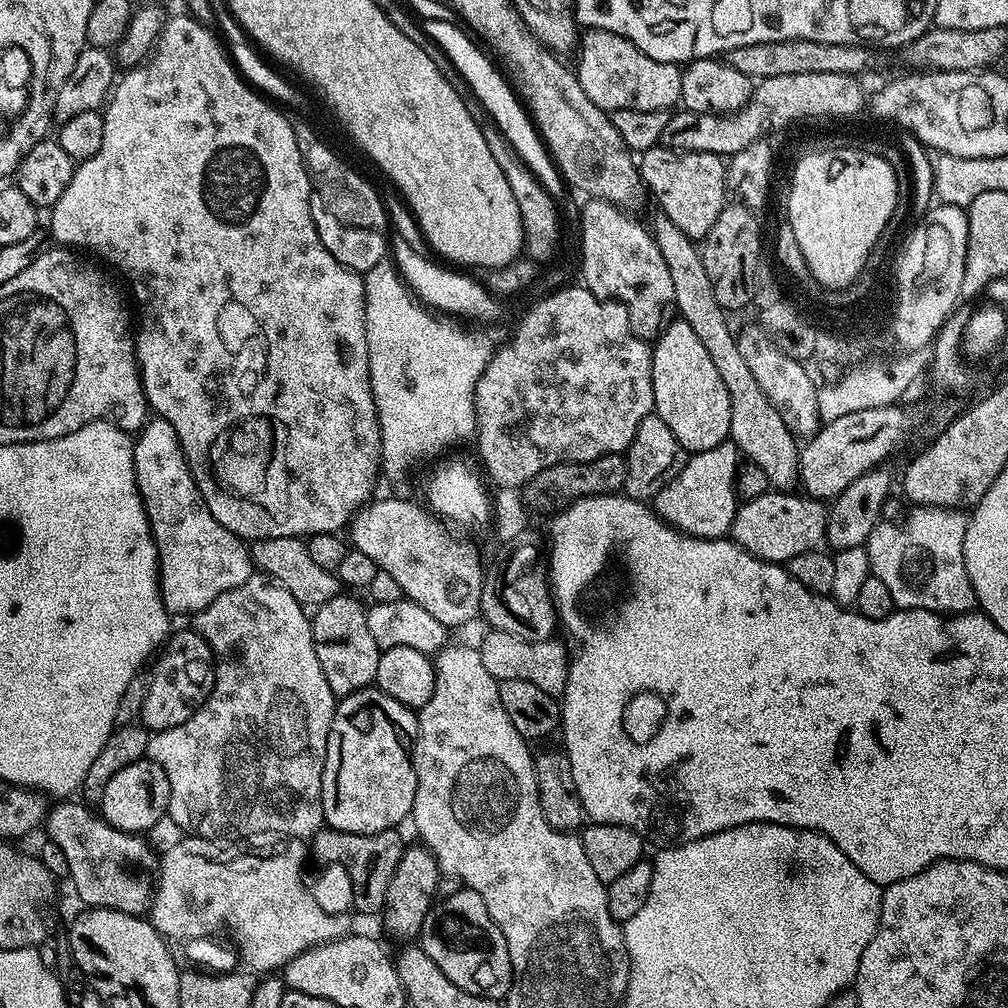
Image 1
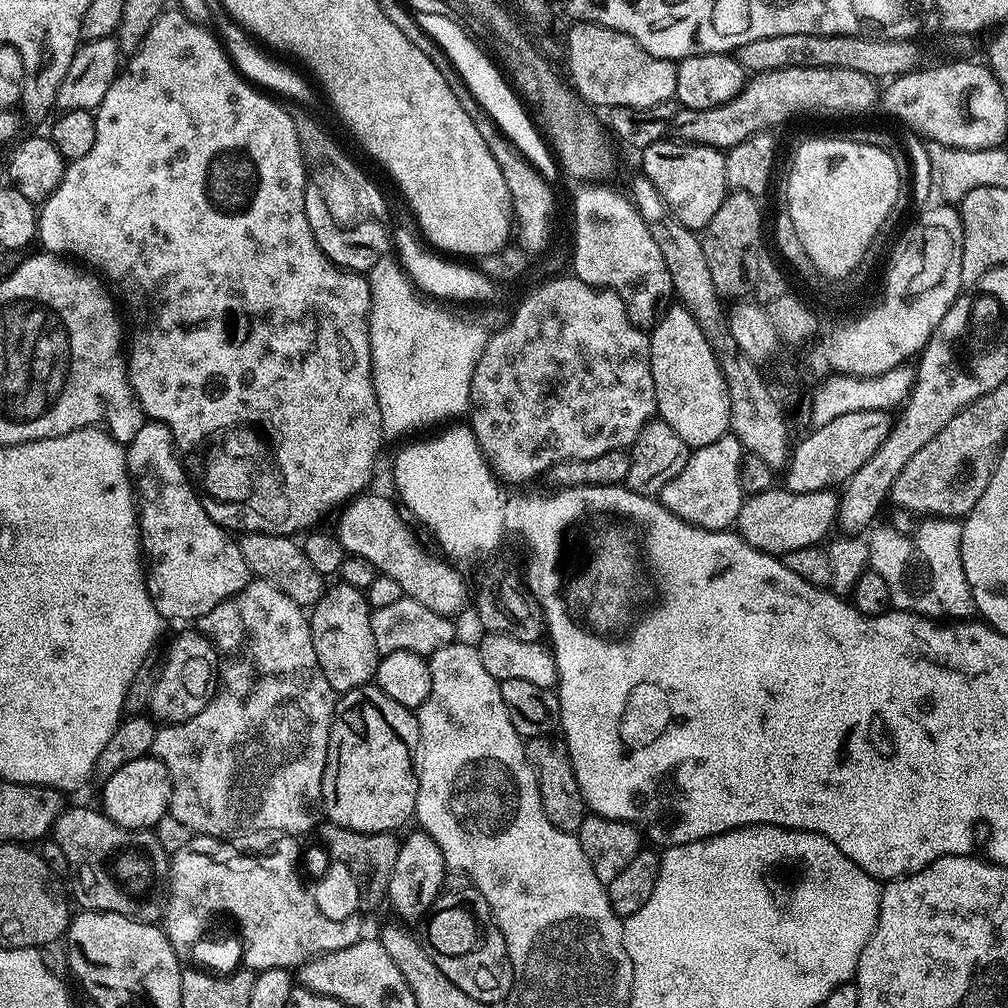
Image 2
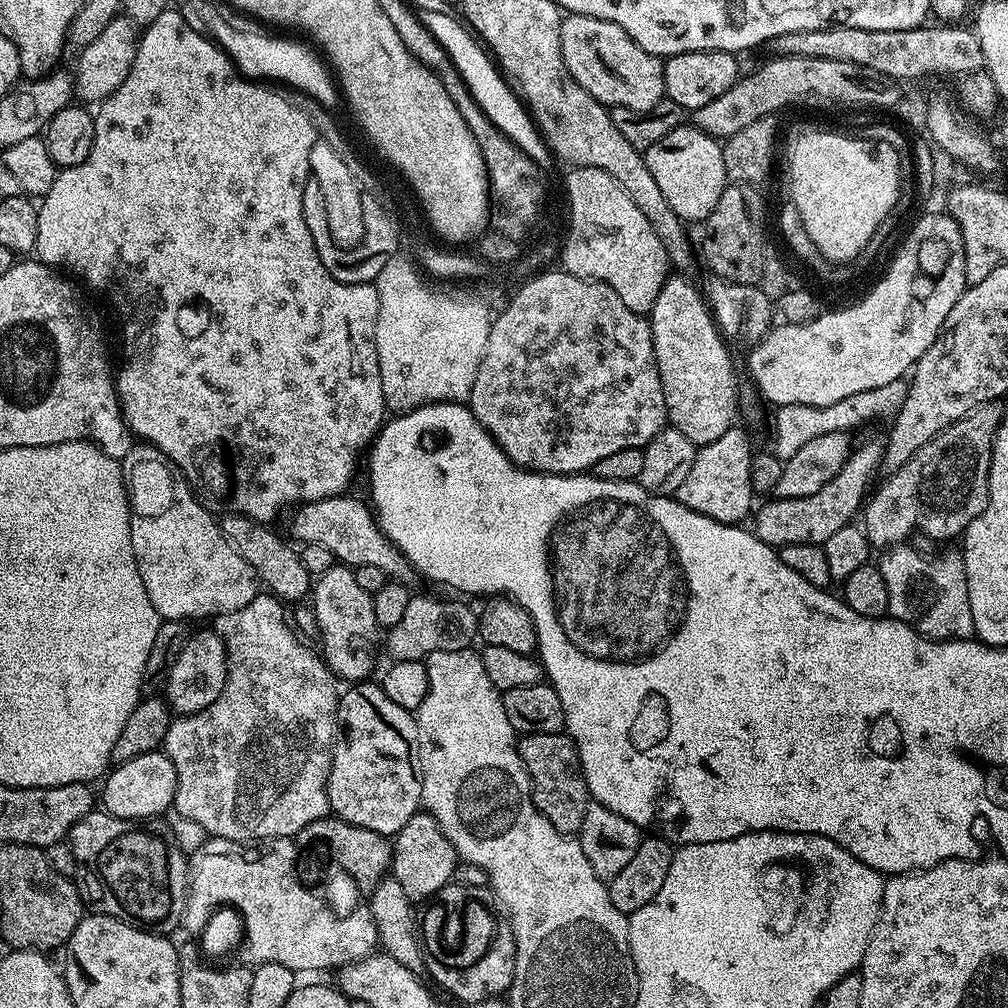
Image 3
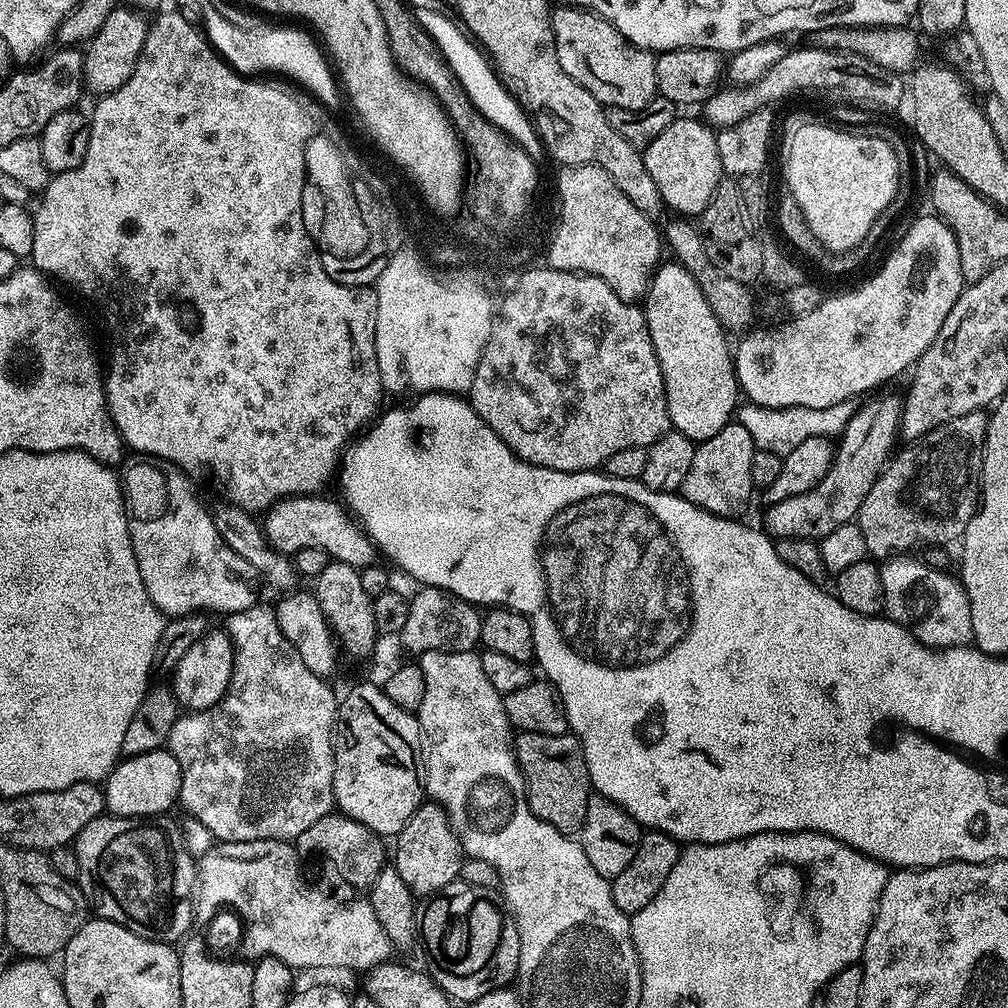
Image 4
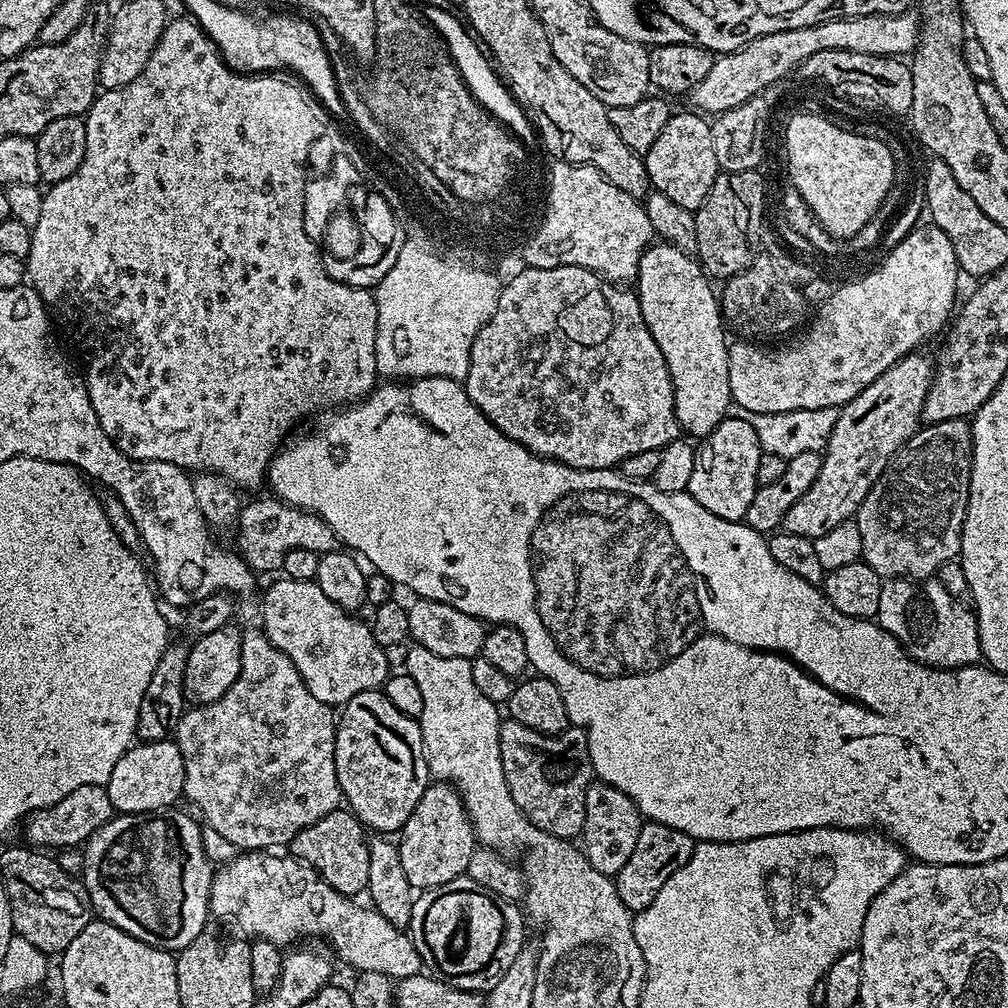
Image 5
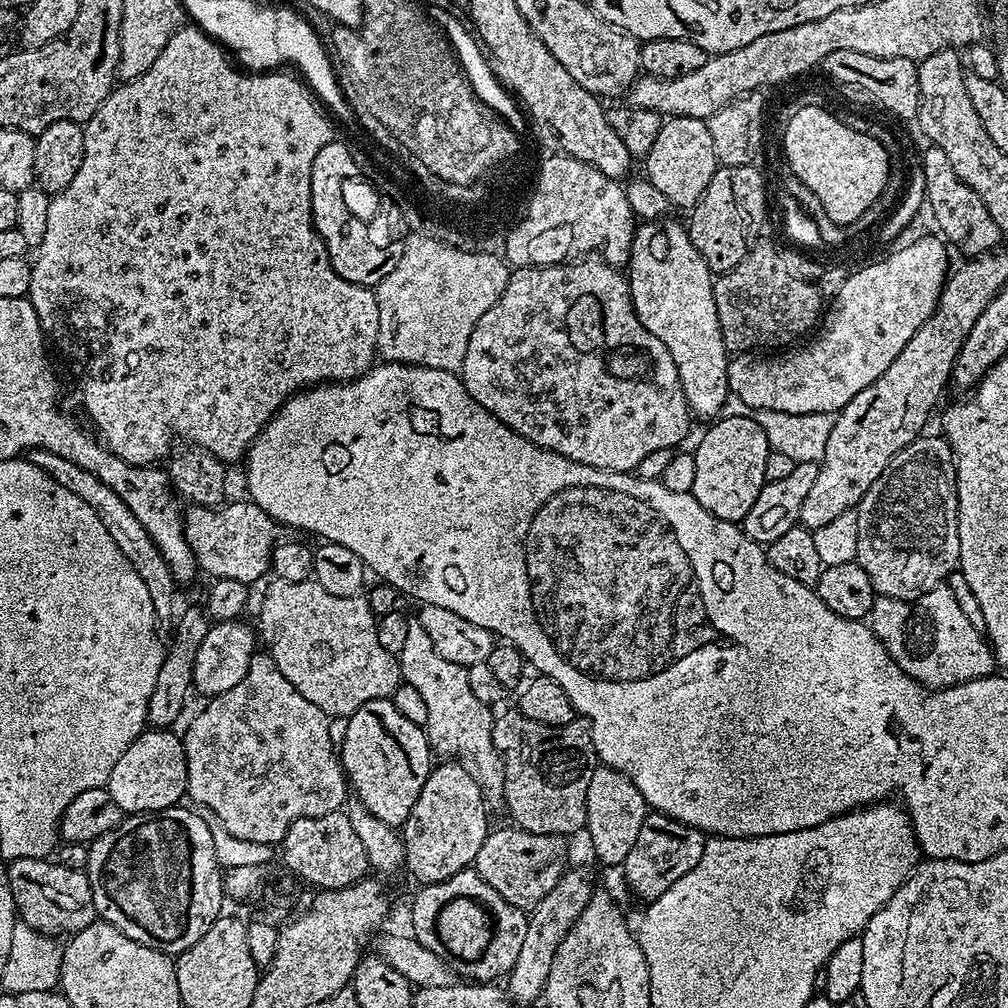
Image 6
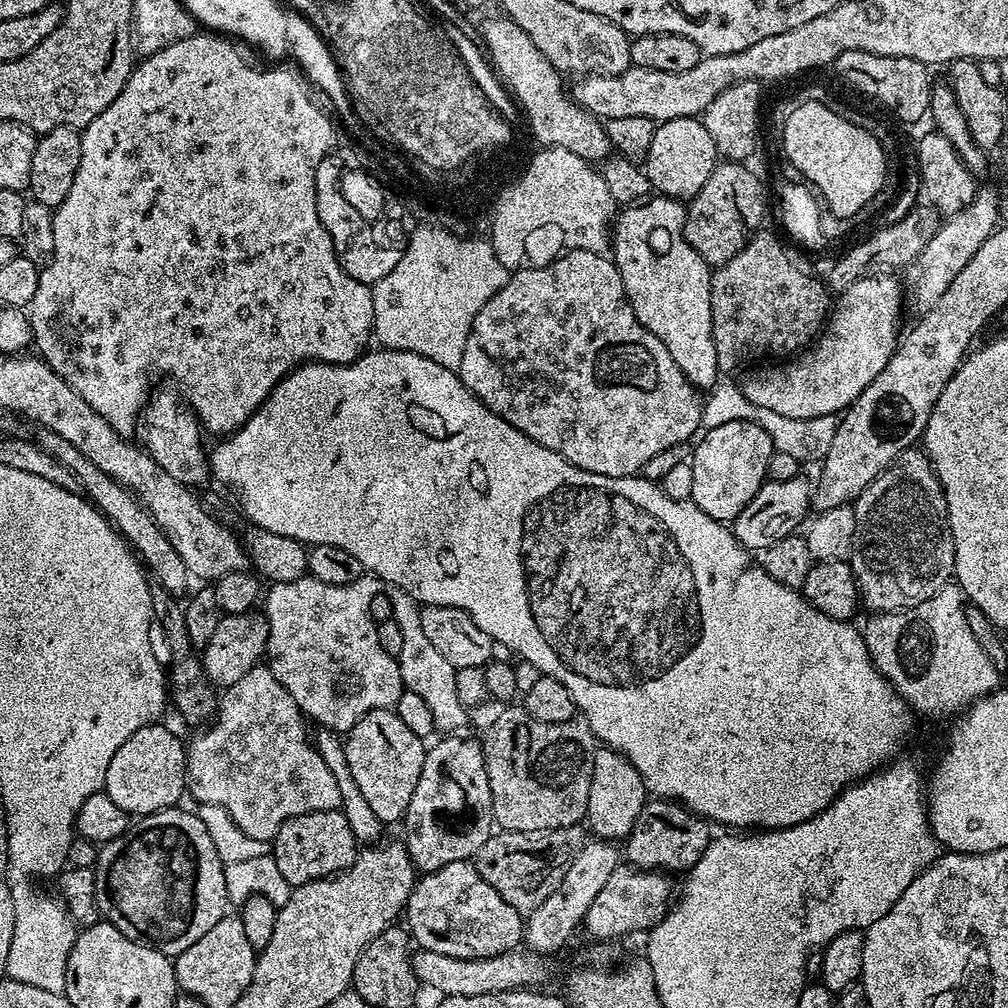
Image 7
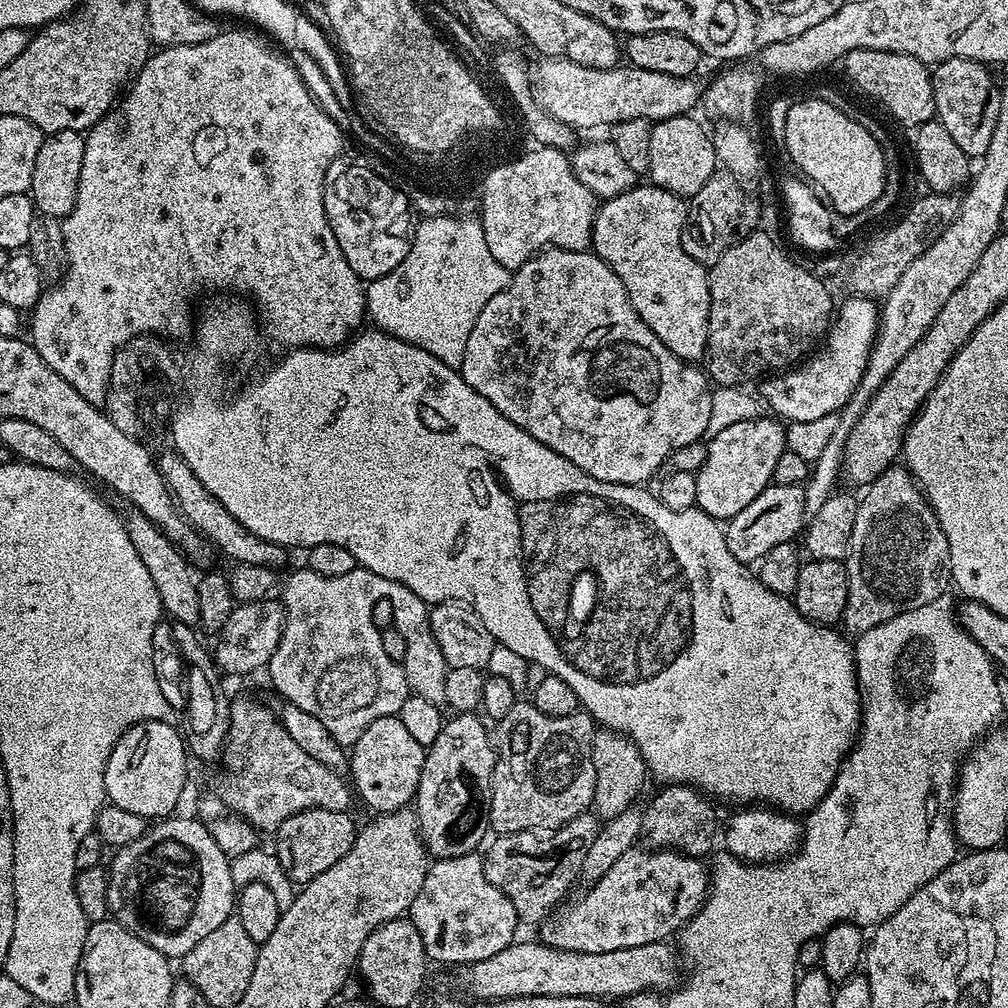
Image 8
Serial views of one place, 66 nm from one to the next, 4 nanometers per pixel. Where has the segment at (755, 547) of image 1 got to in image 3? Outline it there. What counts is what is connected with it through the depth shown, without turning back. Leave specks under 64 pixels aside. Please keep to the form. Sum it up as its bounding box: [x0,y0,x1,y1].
[755,440,884,550]

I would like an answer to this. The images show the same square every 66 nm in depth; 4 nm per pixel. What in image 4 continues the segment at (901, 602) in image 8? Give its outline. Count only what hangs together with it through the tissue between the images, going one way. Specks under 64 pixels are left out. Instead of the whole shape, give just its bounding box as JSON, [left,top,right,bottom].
[858,410,989,562]

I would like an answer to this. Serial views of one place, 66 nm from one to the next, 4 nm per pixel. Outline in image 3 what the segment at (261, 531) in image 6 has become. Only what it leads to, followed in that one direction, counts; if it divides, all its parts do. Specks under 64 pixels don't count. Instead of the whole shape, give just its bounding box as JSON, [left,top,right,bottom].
[291,495,414,582]

